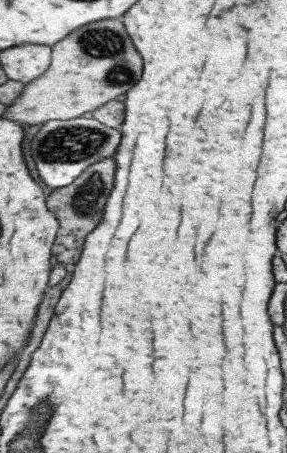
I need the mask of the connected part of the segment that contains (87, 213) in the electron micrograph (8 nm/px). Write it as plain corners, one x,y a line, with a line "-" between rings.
108,157
105,161
88,168
76,183
69,185
68,188
55,189
49,195
50,209
62,223
61,233
54,247
54,256
64,265
80,263
88,236
102,224
109,197
117,184
117,171
117,157

